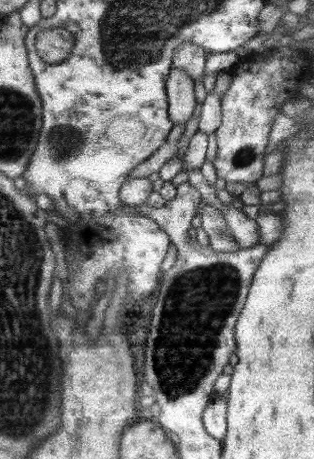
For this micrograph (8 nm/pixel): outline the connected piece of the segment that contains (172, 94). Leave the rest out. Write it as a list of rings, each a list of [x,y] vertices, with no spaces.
[[[171,67],[165,82],[168,99],[168,115],[174,125],[185,123],[196,110],[195,82],[182,68]]]

